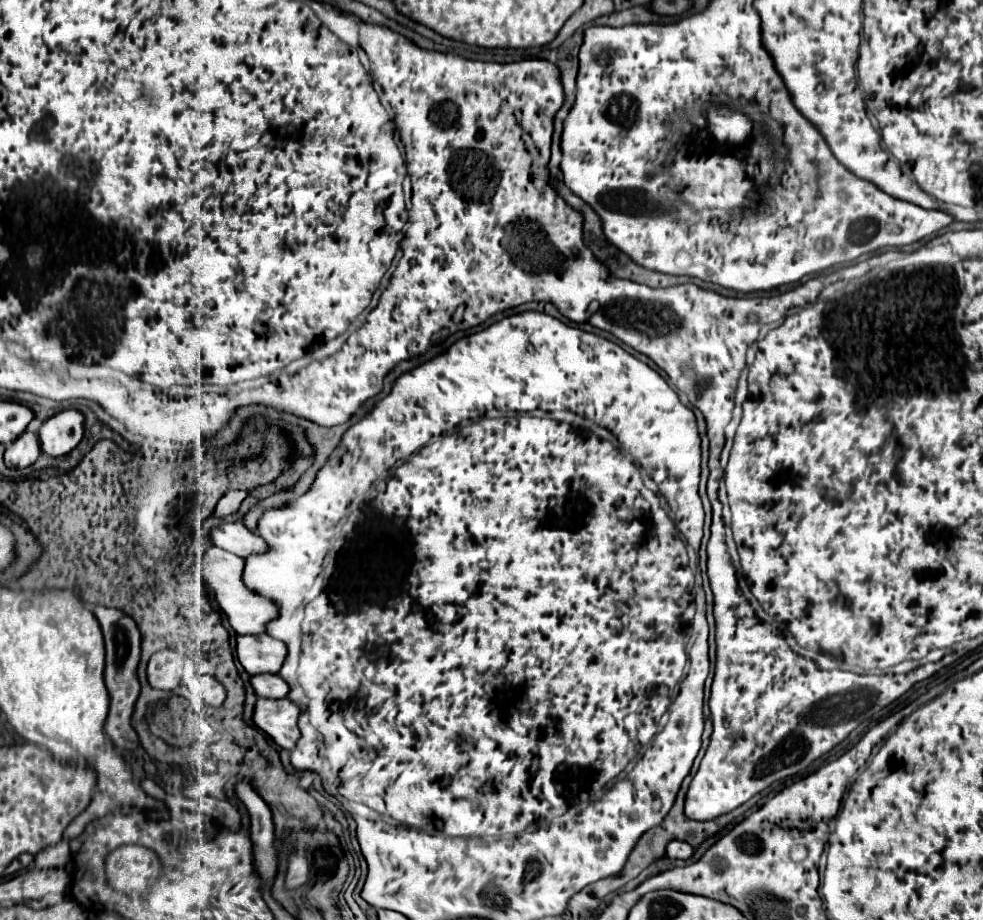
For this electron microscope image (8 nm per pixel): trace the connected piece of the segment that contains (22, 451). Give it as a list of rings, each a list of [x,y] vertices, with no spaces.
[[[22,433],[18,439],[12,441],[12,445],[4,453],[4,463],[8,467],[28,467],[32,465],[40,455],[40,443],[38,433]]]

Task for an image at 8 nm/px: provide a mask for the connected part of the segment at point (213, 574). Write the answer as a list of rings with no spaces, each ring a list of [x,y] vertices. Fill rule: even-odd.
[[[210,547],[206,551],[204,557],[194,559],[194,567],[196,567],[196,575],[198,579],[206,581],[210,589],[214,589],[216,593],[216,601],[220,603],[222,611],[228,615],[228,621],[232,625],[232,629],[238,635],[260,635],[266,633],[266,625],[278,617],[278,605],[264,597],[258,595],[254,591],[250,591],[244,581],[242,581],[242,571],[244,571],[244,559],[220,549],[220,547]]]

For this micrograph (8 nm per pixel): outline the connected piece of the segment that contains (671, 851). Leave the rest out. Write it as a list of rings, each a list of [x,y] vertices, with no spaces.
[[[672,841],[666,847],[666,855],[670,859],[690,859],[692,853],[694,853],[694,849],[688,843],[684,843],[684,841]]]

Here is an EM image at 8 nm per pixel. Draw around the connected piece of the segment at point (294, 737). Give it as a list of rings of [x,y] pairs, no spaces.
[[[258,699],[254,707],[254,723],[266,731],[276,745],[292,751],[300,739],[298,729],[300,707],[290,699]]]

